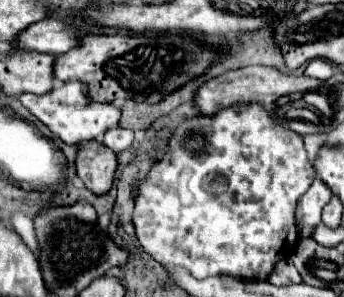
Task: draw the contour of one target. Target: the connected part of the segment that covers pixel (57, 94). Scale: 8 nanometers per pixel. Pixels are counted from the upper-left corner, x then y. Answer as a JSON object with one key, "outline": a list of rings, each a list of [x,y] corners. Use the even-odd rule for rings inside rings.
{"outline":[[[79,81],[64,82],[62,86],[56,86],[42,96],[22,94],[20,102],[66,144],[80,144],[86,140],[96,140],[106,130],[120,126],[120,110],[112,104],[92,102]]]}

